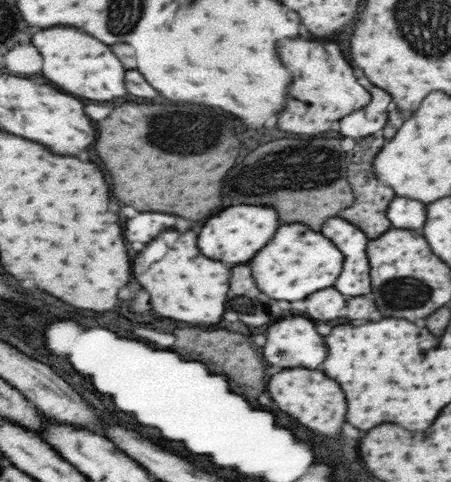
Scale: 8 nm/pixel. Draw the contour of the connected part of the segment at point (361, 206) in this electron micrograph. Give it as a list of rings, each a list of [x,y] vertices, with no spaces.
[[[365,137],[365,139],[359,139],[355,143],[355,147],[351,149],[351,189],[355,189],[355,205],[351,205],[349,209],[343,209],[343,213],[339,213],[339,217],[343,217],[345,221],[351,221],[351,225],[359,225],[359,229],[363,229],[365,237],[367,239],[375,239],[379,237],[381,233],[385,233],[391,225],[385,217],[385,209],[389,205],[389,201],[393,199],[393,191],[391,187],[383,185],[383,181],[379,181],[375,177],[375,167],[373,167],[373,157],[377,155],[377,151],[383,147],[385,139],[381,137]]]

